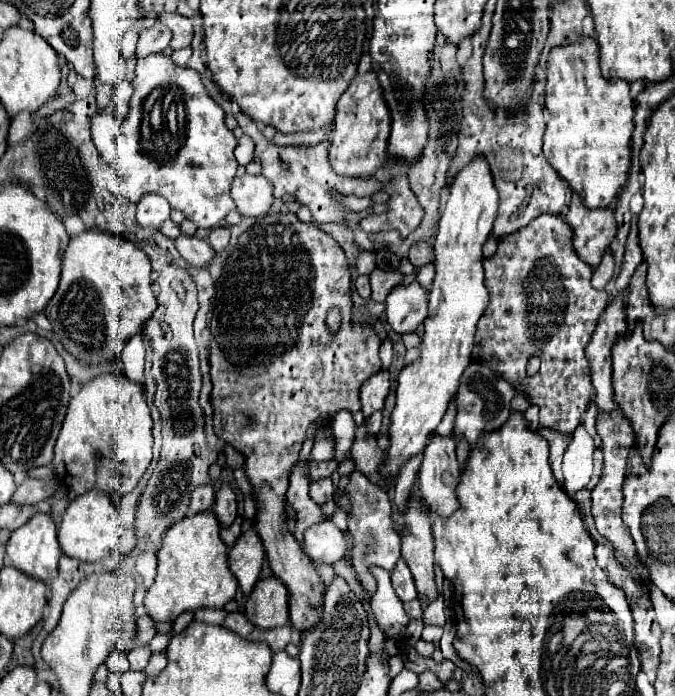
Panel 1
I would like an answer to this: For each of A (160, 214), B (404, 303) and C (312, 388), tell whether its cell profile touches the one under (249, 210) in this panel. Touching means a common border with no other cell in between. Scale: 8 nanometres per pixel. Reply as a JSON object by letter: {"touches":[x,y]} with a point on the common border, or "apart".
{"A":"apart","B":"apart","C":{"touches":[257,216]}}

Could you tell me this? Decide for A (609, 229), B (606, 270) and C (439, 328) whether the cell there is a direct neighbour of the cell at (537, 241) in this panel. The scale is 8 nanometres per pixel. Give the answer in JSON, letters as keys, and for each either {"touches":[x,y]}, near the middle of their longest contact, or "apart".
{"A":{"touches":[575,249]},"B":{"touches":[593,285]},"C":{"touches":[483,311]}}

